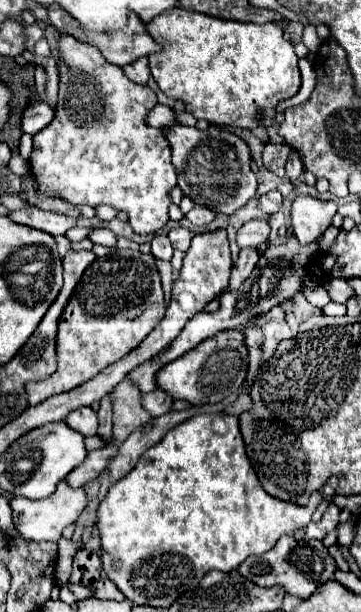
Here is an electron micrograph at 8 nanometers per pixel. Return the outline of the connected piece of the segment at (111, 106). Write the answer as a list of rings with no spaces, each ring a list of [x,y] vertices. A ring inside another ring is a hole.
[[[61,35],[61,83],[59,101],[55,105],[55,119],[35,135],[33,153],[29,157],[29,171],[35,179],[35,191],[45,197],[57,197],[73,205],[111,205],[129,217],[135,233],[147,235],[165,227],[169,215],[169,191],[175,187],[177,175],[171,165],[171,149],[161,129],[145,125],[145,115],[157,105],[155,93],[147,85],[137,85],[119,65],[109,63],[93,45],[81,43],[71,35]]]

